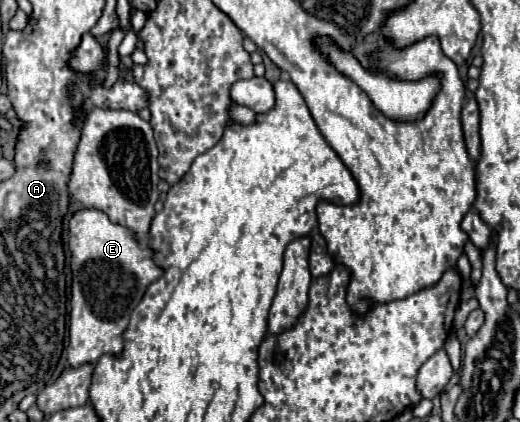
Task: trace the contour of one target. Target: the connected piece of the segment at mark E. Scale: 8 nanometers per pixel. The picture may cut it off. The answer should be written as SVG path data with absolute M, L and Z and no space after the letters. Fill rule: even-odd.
M79 210L73 214L69 222L69 248L71 248L71 270L73 270L73 286L71 286L71 324L69 324L69 364L79 368L83 364L95 364L103 354L121 356L123 350L123 330L129 324L129 316L143 298L143 292L151 282L161 276L161 268L151 260L151 250L143 248L131 230L113 224L99 210Z

